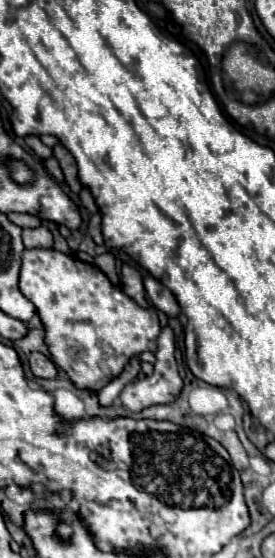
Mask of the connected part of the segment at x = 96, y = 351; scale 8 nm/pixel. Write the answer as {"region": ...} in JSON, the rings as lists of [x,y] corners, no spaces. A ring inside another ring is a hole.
{"region":[[[24,250],[20,290],[36,306],[46,328],[52,360],[78,388],[98,390],[118,376],[126,362],[146,350],[156,352],[160,322],[156,312],[134,304],[94,264],[56,250]]]}

